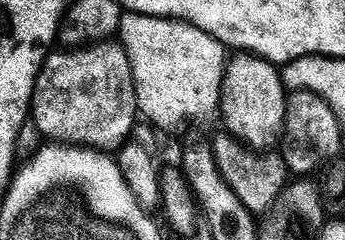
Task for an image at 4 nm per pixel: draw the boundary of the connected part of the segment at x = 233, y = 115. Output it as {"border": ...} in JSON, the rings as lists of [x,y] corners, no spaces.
{"border":[[[237,55],[225,66],[225,83],[221,86],[220,116],[225,116],[225,121],[230,125],[232,132],[244,135],[246,138],[257,137],[264,129],[280,130],[285,123],[285,102],[287,100],[287,88],[282,81],[282,74],[278,66],[272,61],[256,55]]]}

